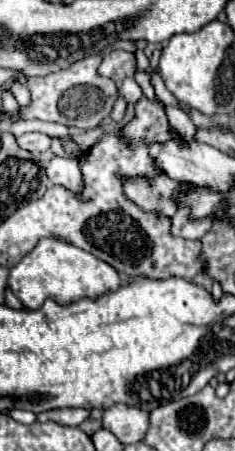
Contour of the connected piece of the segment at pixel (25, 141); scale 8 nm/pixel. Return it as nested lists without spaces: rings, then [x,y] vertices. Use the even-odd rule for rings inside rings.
[[[24,133],[22,137],[18,137],[18,145],[30,153],[42,153],[50,147],[52,137],[44,135],[44,133]]]

